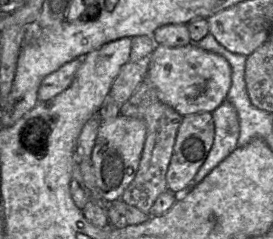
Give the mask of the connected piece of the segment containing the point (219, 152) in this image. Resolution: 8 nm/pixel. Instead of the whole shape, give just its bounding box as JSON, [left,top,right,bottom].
[175,100,240,201]

